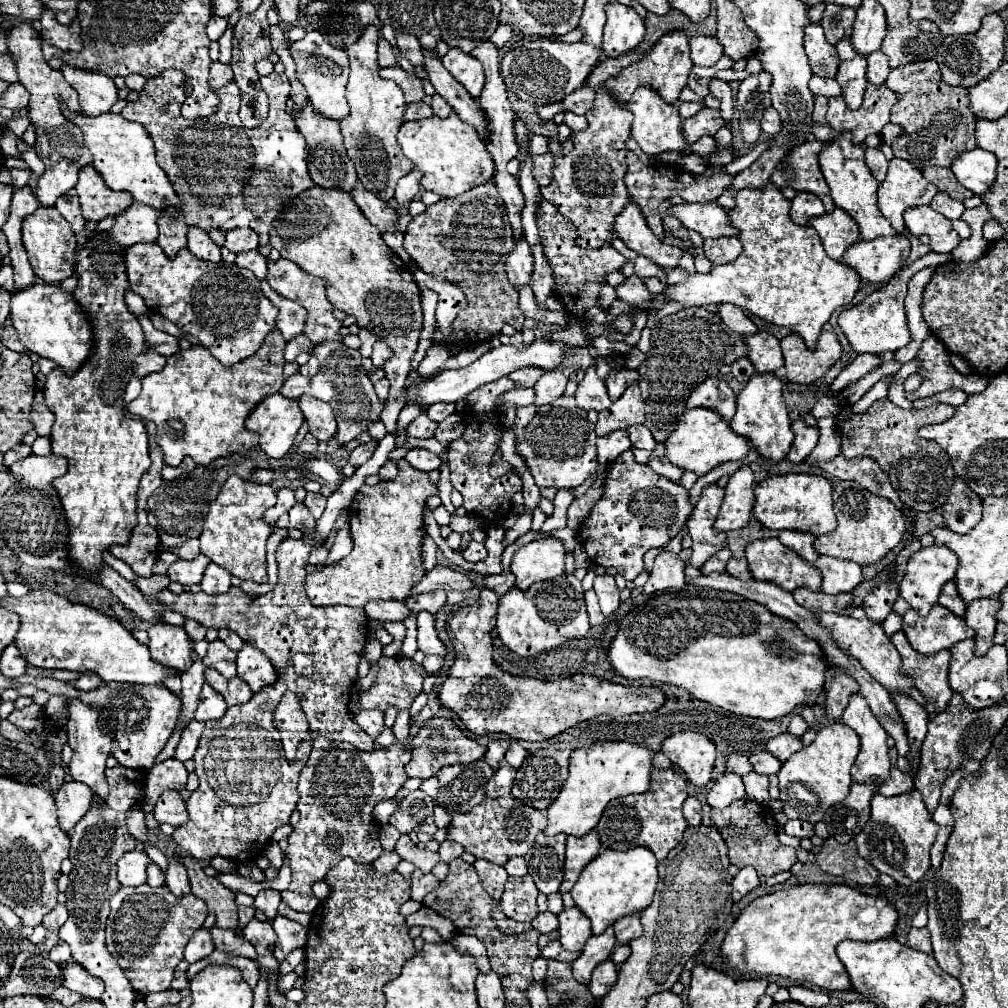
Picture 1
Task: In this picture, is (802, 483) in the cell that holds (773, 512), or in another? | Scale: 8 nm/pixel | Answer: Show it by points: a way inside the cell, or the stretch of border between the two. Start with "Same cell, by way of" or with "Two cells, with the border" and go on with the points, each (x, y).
Same cell, by way of (780, 502)

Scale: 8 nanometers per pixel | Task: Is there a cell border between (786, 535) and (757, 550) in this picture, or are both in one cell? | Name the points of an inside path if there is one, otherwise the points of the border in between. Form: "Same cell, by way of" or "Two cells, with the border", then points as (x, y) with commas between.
Two cells, with the border (778, 537), (787, 548), (794, 550), (794, 553), (799, 554), (806, 561), (813, 563)

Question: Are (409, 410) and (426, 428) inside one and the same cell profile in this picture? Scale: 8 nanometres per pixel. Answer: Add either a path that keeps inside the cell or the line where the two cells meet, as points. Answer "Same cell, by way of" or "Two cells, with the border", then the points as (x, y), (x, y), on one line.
Two cells, with the border (406, 431), (406, 429), (409, 427), (409, 424), (411, 424), (411, 422), (413, 422), (413, 420), (423, 412)

